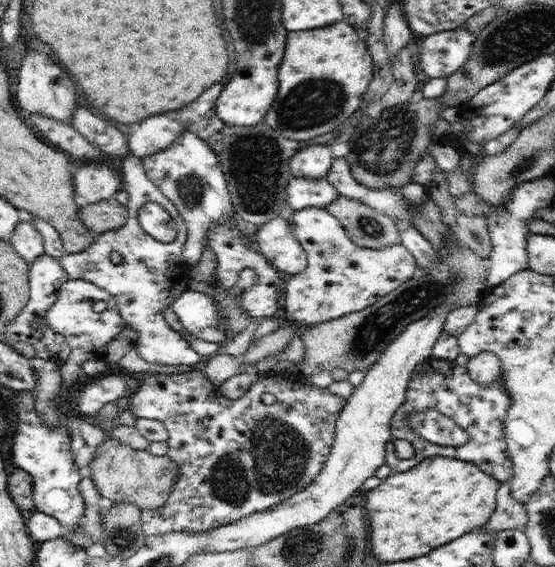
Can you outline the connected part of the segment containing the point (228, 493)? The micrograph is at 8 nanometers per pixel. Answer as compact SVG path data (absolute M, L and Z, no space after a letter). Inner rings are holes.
M296 368L281 372L273 371L268 376L258 377L241 399L235 399L235 403L201 403L201 389L203 387L201 385L189 385L187 383L189 379L177 379L175 373L145 372L134 379L133 399L131 399L131 405L129 404L128 409L137 418L161 421L165 424L168 433L168 440L166 441L168 452L166 455L180 469L178 480L173 486L165 505L157 509L141 509L142 528L146 536L165 535L173 531L205 531L206 529L213 529L217 525L235 523L241 517L269 509L281 503L281 501L289 499L289 497L303 491L309 484L313 483L313 480L321 473L324 463L327 461L327 456L330 454L336 432L336 420L339 418L339 413L343 411L343 405L346 401L339 395L333 394L328 388L311 385L307 375L301 375L295 370ZM264 393L275 395L276 401L273 405L267 406L263 403L261 395Z

